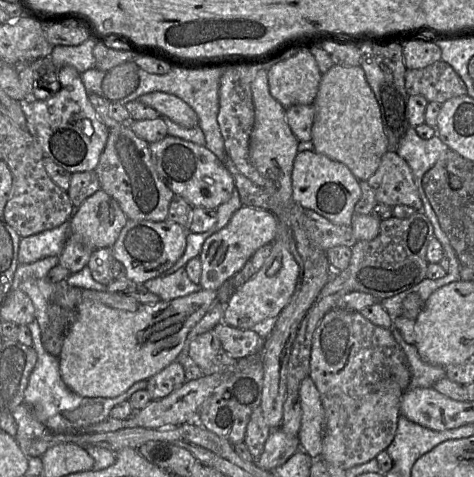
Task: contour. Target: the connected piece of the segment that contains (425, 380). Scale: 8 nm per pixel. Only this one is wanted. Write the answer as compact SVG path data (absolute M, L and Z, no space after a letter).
M392 327L391 329L408 360L411 372L411 381L408 389L434 387L436 382L445 377L446 368L422 361L414 344L408 344L395 328Z

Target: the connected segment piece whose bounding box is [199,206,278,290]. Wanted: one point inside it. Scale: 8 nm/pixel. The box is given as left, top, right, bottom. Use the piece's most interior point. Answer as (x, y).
(224, 253)

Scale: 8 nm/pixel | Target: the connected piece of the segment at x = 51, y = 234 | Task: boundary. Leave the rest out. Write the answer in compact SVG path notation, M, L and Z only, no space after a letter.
M70 222L40 233L21 237L18 263L30 264L49 256L58 256L70 237Z

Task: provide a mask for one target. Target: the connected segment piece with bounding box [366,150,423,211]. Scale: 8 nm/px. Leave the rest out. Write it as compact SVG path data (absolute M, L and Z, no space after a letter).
M387 151L378 169L367 180L374 190L379 203L406 205L422 211L423 203L419 196L413 174L408 163L395 151Z

